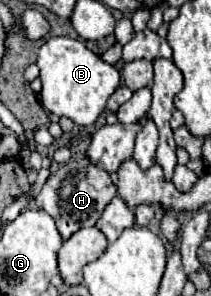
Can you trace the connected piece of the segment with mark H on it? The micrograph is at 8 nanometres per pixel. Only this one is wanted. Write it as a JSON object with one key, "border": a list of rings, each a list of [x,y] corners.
{"border":[[[77,153],[69,163],[59,165],[55,175],[47,179],[41,193],[35,197],[35,205],[39,209],[45,209],[55,219],[57,229],[65,241],[83,225],[93,227],[101,217],[103,209],[111,203],[115,195],[117,195],[117,189],[109,173],[105,169],[99,169],[99,165],[91,165],[91,161],[87,161],[87,155]]]}

